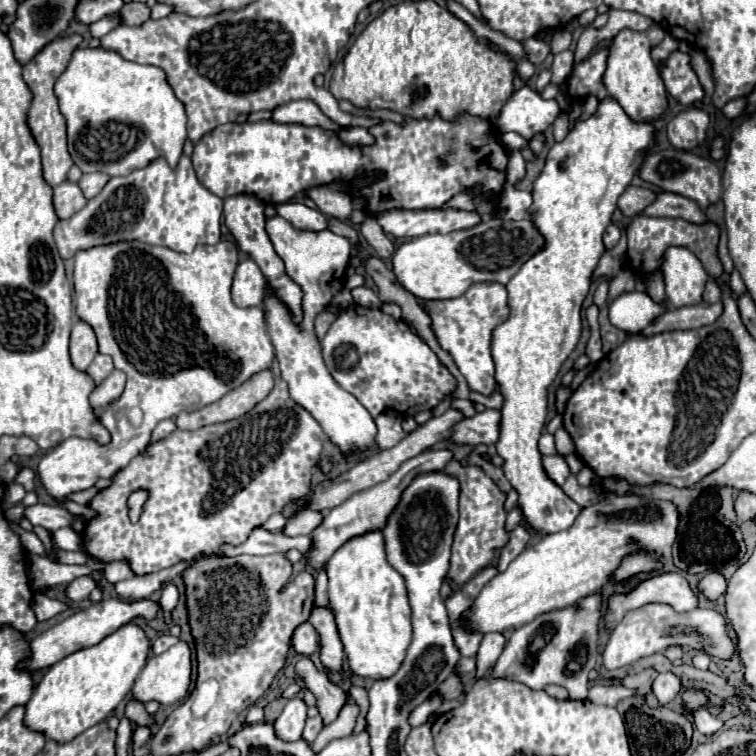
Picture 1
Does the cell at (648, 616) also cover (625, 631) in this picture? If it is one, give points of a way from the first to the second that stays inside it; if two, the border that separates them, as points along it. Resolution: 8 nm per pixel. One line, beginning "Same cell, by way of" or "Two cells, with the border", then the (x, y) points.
Same cell, by way of (638, 624)

